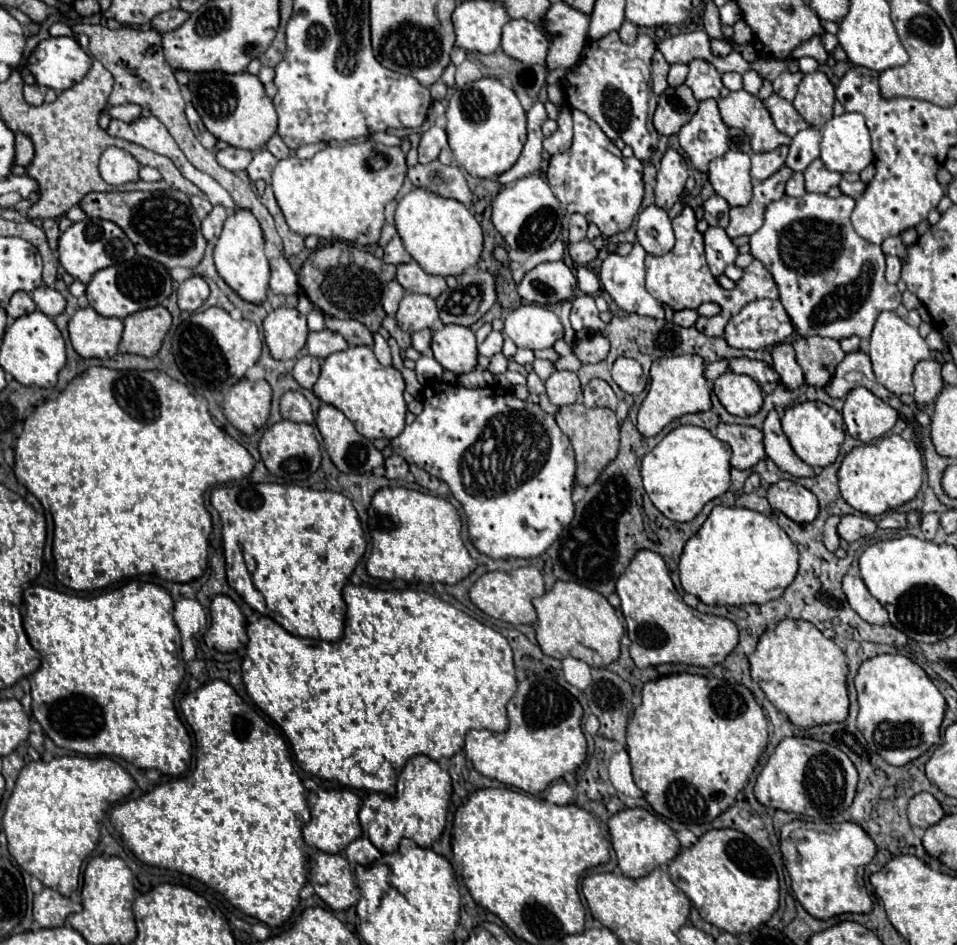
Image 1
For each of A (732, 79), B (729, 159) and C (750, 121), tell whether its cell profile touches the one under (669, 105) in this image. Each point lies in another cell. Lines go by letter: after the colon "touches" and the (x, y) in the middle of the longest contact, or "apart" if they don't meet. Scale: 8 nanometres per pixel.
A: apart
B: apart
C: apart

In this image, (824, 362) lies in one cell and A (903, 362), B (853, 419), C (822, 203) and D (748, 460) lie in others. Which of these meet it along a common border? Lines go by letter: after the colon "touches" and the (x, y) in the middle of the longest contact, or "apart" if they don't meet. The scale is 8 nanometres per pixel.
A: apart
B: apart
C: touches (822, 336)
D: apart

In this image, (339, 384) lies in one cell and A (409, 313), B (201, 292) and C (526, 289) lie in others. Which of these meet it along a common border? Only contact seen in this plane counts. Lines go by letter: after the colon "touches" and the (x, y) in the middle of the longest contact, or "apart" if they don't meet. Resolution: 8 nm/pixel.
A: apart
B: apart
C: apart

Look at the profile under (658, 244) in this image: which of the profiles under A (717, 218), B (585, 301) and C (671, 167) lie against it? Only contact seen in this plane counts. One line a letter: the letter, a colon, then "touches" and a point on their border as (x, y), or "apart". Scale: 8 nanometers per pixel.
A: apart
B: apart
C: touches (661, 207)

